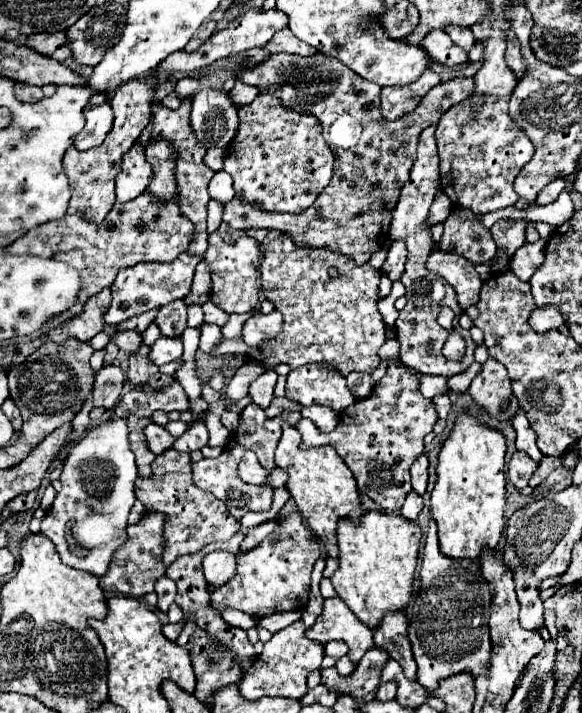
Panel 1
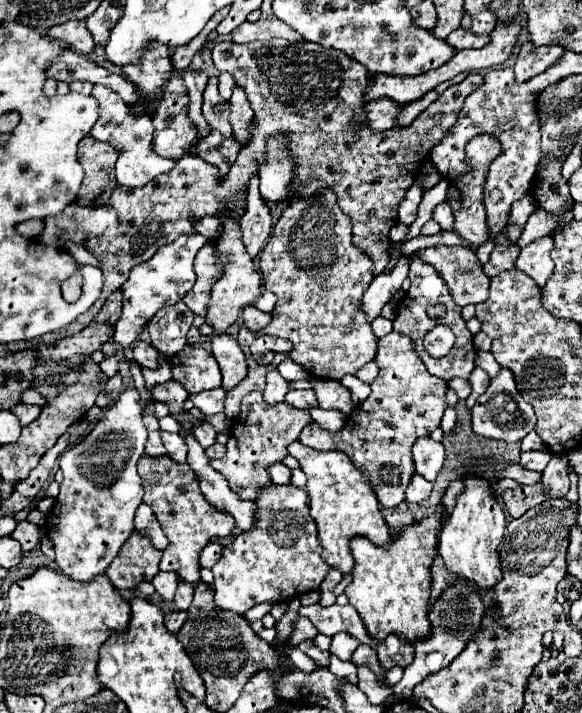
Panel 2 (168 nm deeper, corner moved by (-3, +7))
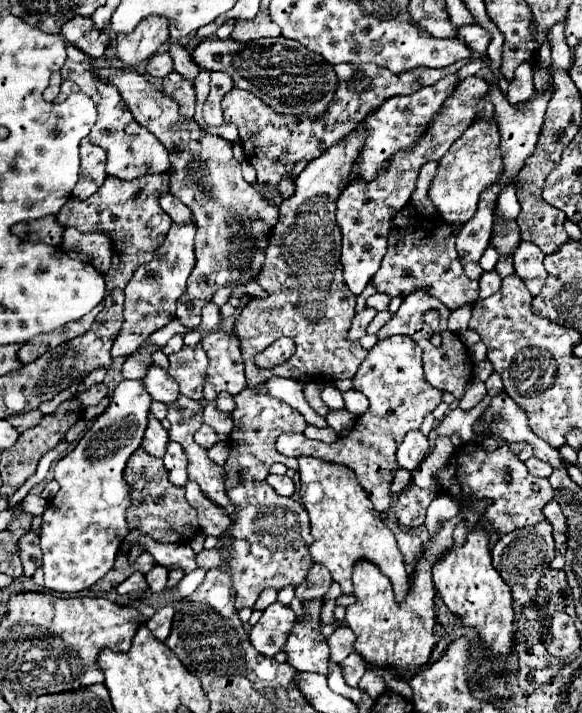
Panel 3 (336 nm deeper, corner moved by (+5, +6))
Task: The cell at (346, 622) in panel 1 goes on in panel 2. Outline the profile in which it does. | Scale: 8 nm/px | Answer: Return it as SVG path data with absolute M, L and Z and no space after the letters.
M300 617L300 623L296 623L296 635L292 635L292 637L300 639L300 641L306 641L306 639L314 639L316 633L318 633L316 625L310 619Z

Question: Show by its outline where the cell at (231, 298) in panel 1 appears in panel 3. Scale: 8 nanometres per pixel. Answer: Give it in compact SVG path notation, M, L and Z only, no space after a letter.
M212 302L204 308L202 312L202 324L200 324L200 330L206 330L206 332L212 332L220 326L220 308L214 306Z

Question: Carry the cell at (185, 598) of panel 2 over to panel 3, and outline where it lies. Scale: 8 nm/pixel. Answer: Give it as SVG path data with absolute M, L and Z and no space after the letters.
M196 568L194 572L186 574L186 576L182 578L182 582L176 586L176 594L178 594L180 598L190 596L190 594L200 586L200 582L204 580L204 574L206 574L206 570L202 570L202 568Z

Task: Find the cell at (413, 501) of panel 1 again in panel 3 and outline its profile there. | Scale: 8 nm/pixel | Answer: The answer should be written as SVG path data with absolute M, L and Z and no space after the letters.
M398 468L396 474L394 474L394 480L392 480L390 490L392 490L394 494L398 494L398 492L402 492L410 482L412 482L412 474L410 474L408 470L404 470L404 468Z

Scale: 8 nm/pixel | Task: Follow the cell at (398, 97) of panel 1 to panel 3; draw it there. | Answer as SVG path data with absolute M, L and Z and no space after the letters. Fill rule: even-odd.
M358 124L350 136L340 140L340 144L334 144L328 148L320 158L312 160L302 174L296 180L296 194L288 200L282 200L280 204L280 220L270 236L270 246L266 250L266 262L262 268L262 274L258 278L258 284L268 292L266 300L254 298L250 300L244 310L238 314L234 322L234 334L238 336L242 344L242 356L246 362L246 380L248 386L258 386L266 382L270 376L282 376L292 378L300 382L318 382L318 384L330 384L334 380L352 378L358 370L358 366L364 362L368 352L358 344L350 342L346 338L350 322L354 318L354 304L356 296L348 290L344 278L342 278L342 264L340 264L340 228L336 226L336 200L340 196L340 180L350 172L352 160L356 160L356 152L360 152L360 144L364 142L364 126ZM280 336L288 336L296 340L296 352L294 356L276 368L258 368L254 364L256 354L264 350L272 340L278 340Z

